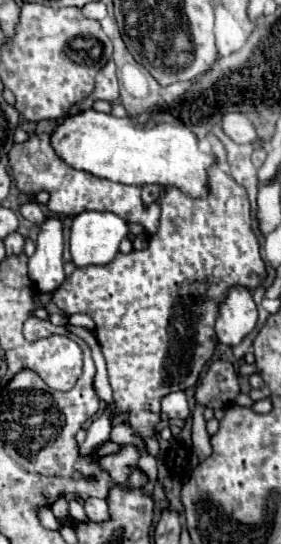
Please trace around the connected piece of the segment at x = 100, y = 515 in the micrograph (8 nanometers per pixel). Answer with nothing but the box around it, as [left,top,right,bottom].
[83,499,109,523]

